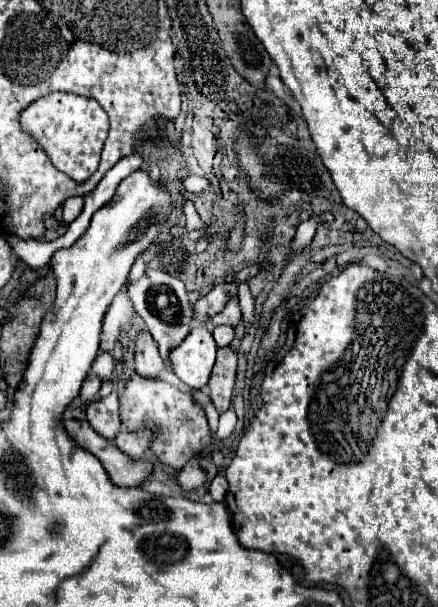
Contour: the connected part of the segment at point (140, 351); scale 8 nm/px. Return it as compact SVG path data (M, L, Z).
M139 330L137 338L135 338L135 368L137 372L141 372L143 376L163 376L167 368L167 364L163 362L163 358L159 356L157 344L151 336L149 330Z

